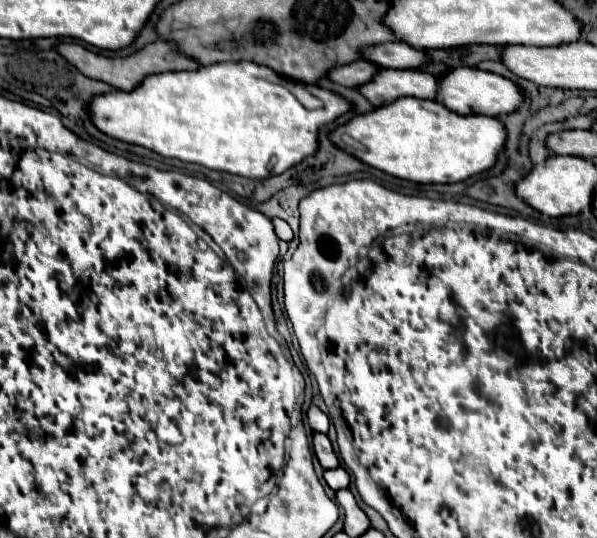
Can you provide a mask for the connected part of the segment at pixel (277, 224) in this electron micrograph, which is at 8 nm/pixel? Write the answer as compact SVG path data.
M274 219L274 229L276 229L276 235L282 239L282 241L292 241L292 229L288 227L288 223L284 223L282 219Z

